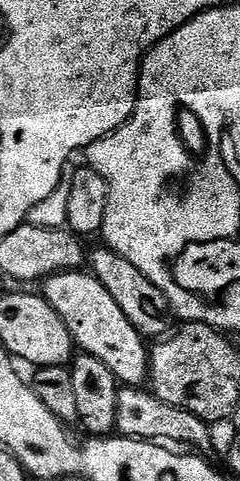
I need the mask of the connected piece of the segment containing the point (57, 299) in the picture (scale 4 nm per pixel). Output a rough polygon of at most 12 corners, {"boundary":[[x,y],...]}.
{"boundary":[[95,275],[43,280],[83,354],[124,387],[149,382],[149,344]]}

